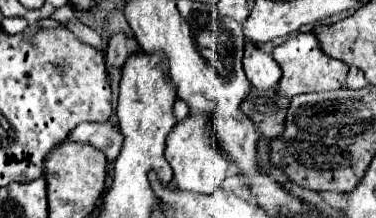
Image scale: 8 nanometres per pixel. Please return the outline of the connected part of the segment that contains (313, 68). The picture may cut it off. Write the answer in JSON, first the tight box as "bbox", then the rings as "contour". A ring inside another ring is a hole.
{"bbox":[273,33,349,99],"contour":[[[299,33],[293,39],[283,41],[281,45],[277,45],[273,49],[273,59],[279,63],[283,75],[277,83],[277,93],[285,95],[287,99],[299,95],[299,93],[315,93],[315,91],[335,91],[345,87],[345,77],[349,67],[339,61],[339,59],[331,59],[325,51],[321,51],[319,47],[319,39],[315,37],[315,33]]]}

